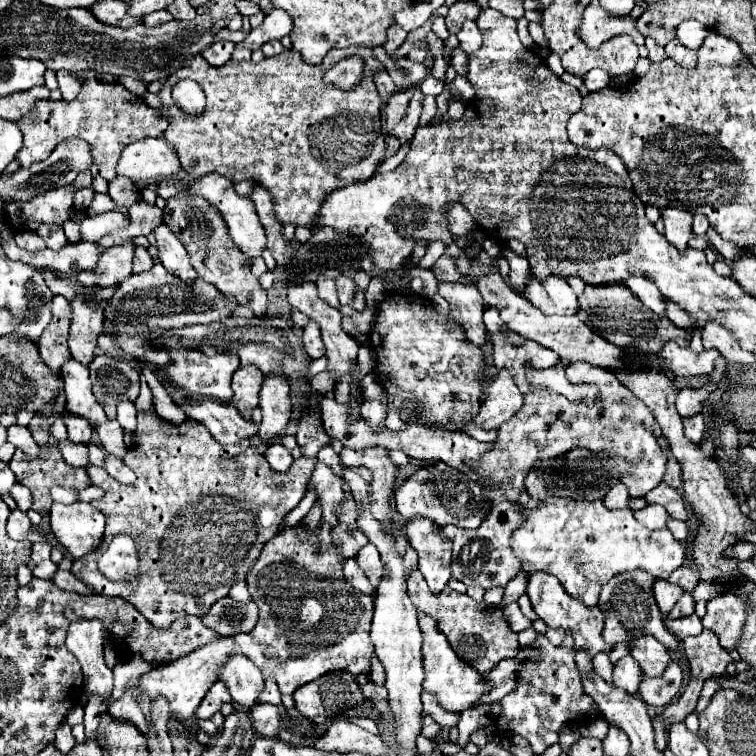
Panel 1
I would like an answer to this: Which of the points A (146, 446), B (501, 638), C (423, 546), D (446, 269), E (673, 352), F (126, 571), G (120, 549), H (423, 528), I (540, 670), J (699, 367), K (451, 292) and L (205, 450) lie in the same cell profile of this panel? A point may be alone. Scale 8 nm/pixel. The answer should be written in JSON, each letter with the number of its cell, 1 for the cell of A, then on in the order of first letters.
{"A":1,"B":2,"C":3,"D":4,"E":5,"F":6,"G":6,"H":3,"I":7,"J":5,"K":8,"L":1}

